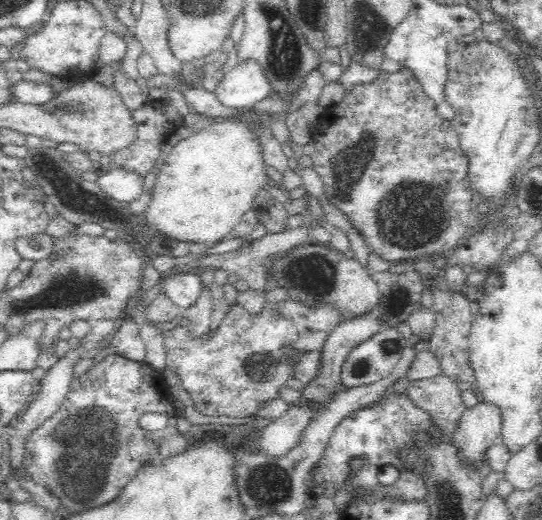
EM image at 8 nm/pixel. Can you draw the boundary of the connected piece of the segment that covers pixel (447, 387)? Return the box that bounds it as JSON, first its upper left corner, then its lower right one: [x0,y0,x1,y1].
[406,372,467,438]

